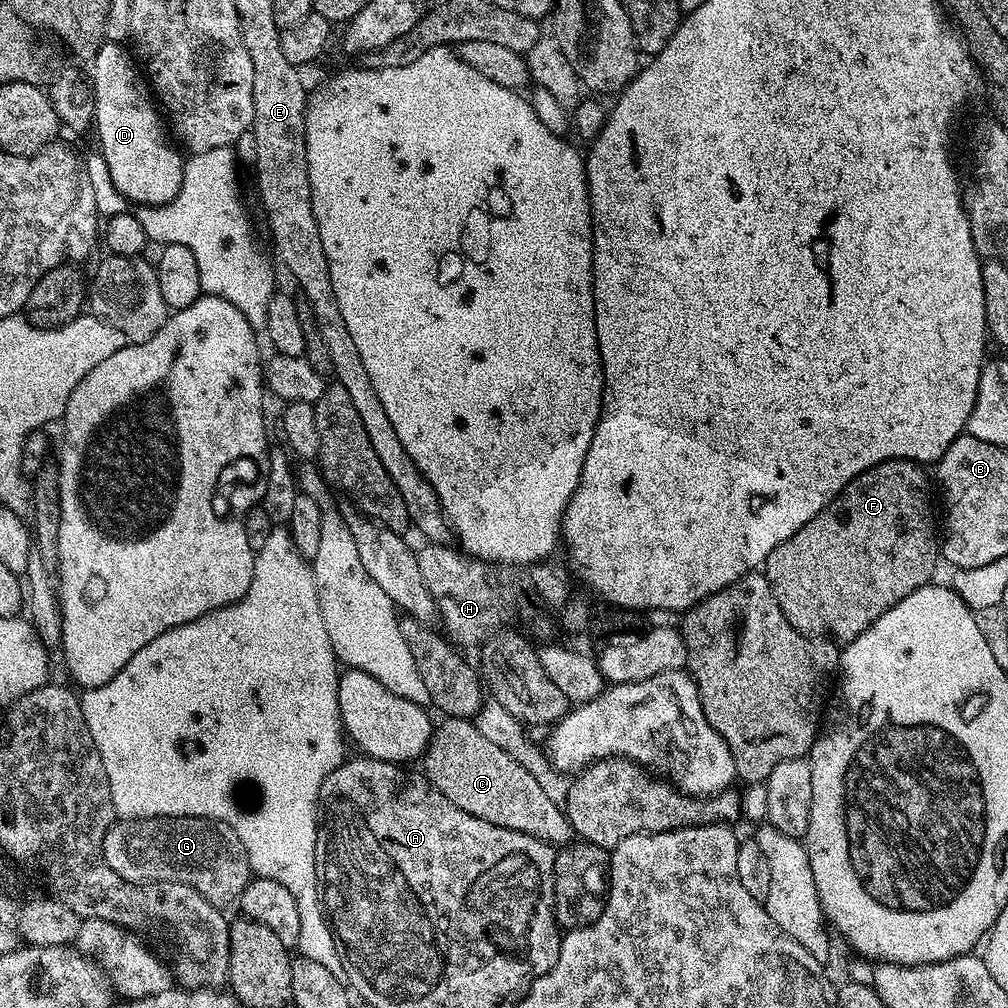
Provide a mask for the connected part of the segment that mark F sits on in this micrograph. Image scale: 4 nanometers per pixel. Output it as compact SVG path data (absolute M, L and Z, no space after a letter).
M887 460L876 464L870 470L855 476L826 507L818 514L814 514L814 518L810 518L810 522L806 522L806 526L802 526L802 530L798 530L793 536L786 538L786 542L782 542L778 546L774 546L774 550L770 550L770 554L763 562L762 571L764 577L770 582L770 586L774 590L774 598L778 598L778 606L782 606L782 614L786 614L790 626L797 628L803 636L827 638L840 646L849 644L878 618L882 618L882 614L886 614L886 610L890 610L898 602L902 602L902 598L914 594L914 590L924 587L935 577L932 575L936 572L936 560L938 562L938 520L937 517L936 520L932 517L932 504L928 501L928 476L924 472L927 471L913 460Z

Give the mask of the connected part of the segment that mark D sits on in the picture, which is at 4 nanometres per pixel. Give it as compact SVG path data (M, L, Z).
M105 42L90 60L92 114L100 152L113 186L126 199L133 200L136 206L169 204L182 184L185 157L180 156L181 149L170 139L145 73L138 67L133 53L125 48Z

